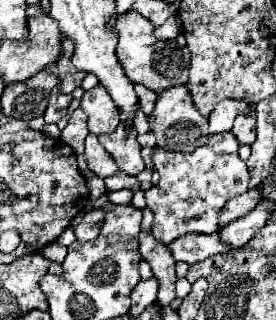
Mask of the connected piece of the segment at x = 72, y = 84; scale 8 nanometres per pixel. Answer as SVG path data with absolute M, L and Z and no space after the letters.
M64 40L62 42L62 56L60 60L56 62L58 66L58 76L60 76L60 90L62 94L72 94L74 88L78 88L84 80L84 72L78 70L72 62L70 62L70 54L74 52L74 42L72 40Z

